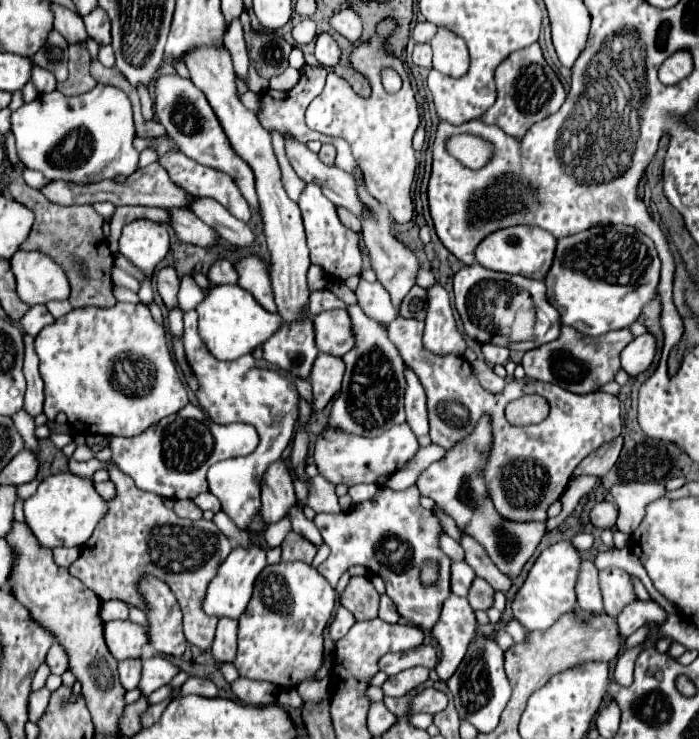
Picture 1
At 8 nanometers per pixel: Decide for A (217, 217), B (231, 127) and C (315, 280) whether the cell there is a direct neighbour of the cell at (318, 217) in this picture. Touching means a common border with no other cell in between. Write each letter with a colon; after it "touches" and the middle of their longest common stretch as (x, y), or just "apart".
A: apart
B: touches (304, 233)
C: touches (322, 269)

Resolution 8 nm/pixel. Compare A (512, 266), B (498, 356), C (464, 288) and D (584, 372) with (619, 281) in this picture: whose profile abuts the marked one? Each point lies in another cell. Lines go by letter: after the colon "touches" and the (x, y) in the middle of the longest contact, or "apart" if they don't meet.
A: touches (553, 259)
B: apart
C: touches (552, 302)
D: touches (591, 335)

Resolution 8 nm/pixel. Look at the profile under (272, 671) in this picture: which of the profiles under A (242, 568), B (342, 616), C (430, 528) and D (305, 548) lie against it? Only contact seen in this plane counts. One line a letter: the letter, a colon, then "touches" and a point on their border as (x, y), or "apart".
A: touches (252, 591)
B: touches (333, 614)
C: touches (325, 578)
D: touches (297, 560)

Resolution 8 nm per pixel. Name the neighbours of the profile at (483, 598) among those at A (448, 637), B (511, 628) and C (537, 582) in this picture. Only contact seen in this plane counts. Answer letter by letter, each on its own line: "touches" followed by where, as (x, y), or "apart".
A: touches (469, 604)
B: apart
C: apart

